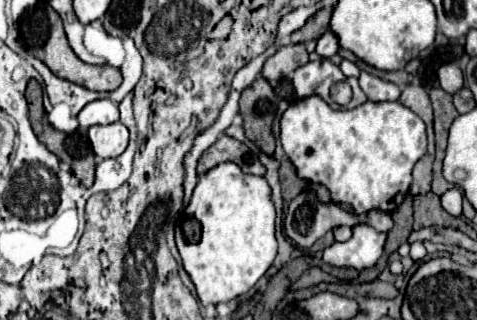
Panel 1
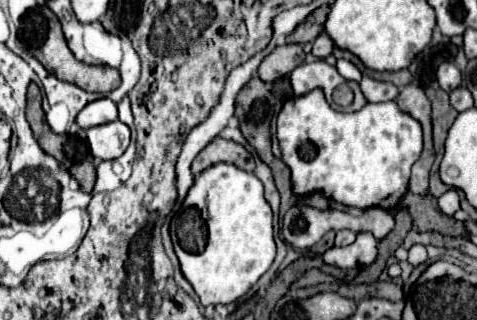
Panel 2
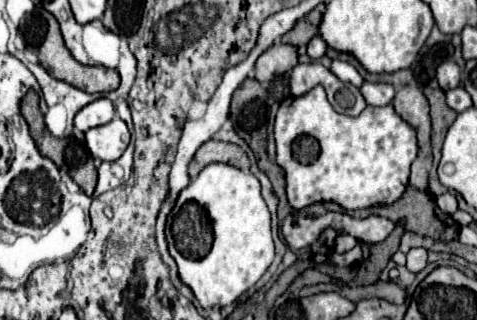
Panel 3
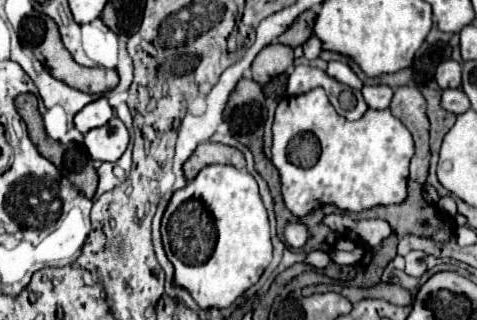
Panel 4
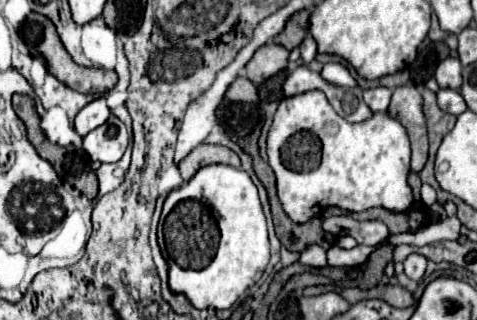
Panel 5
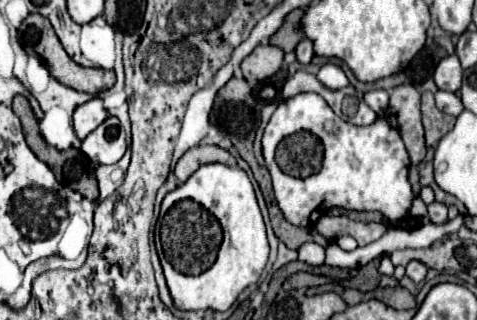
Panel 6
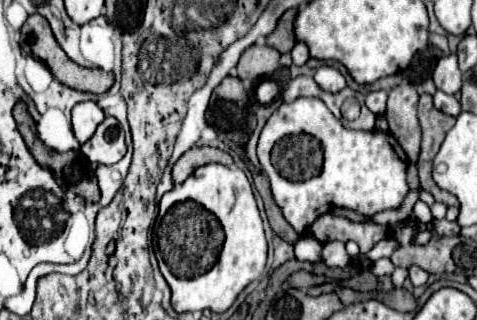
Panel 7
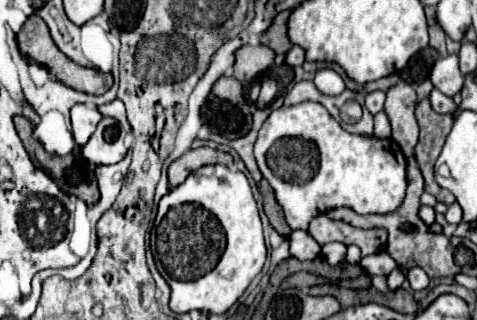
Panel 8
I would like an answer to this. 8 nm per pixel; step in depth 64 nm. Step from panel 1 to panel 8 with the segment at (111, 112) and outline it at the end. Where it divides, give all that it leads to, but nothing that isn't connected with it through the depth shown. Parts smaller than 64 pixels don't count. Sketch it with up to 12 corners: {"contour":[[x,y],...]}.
{"contour":[[84,104],[72,108],[72,136],[78,146],[90,140],[102,114]]}

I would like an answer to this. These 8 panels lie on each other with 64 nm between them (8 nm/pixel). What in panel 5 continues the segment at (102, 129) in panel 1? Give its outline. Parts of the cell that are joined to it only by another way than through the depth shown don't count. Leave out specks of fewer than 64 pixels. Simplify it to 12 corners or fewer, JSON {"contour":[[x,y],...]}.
{"contour":[[110,116],[84,136],[94,162],[118,162],[128,146],[124,124]]}

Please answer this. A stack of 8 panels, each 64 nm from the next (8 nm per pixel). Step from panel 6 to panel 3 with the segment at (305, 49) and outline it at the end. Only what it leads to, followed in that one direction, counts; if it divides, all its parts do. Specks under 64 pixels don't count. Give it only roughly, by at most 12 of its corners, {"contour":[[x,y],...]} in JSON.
{"contour":[[320,36],[308,42],[308,56],[312,60],[322,58],[328,50]]}

